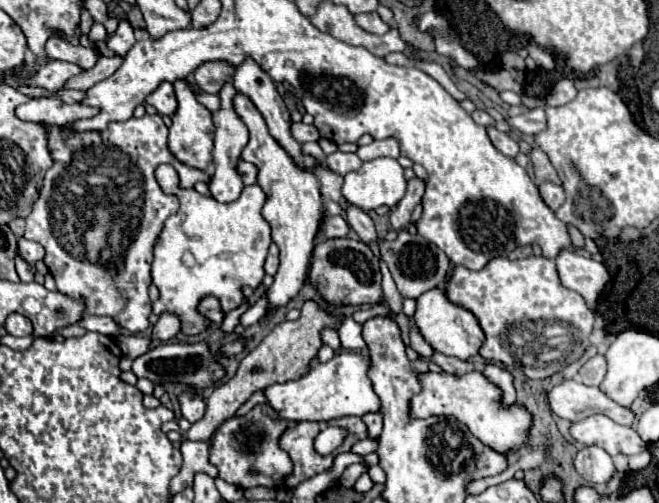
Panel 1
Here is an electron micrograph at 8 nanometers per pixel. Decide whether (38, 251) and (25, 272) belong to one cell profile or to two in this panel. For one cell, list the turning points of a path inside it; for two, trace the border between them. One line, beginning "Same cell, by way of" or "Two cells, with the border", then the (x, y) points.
Two cells, with the border (18, 251), (20, 253), (20, 256), (25, 261), (27, 261), (27, 263), (29, 263), (30, 266), (33, 267)

